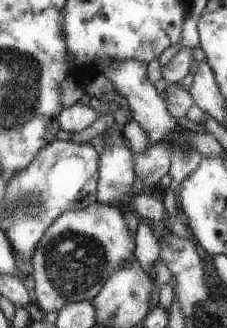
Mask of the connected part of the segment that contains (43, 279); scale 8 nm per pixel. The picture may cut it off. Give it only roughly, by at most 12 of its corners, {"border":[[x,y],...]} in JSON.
{"border":[[118,206],[65,210],[31,256],[39,312],[134,258]]}

